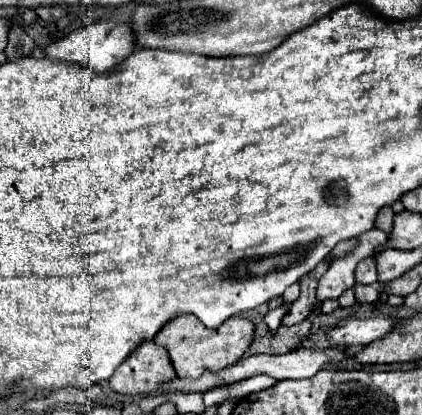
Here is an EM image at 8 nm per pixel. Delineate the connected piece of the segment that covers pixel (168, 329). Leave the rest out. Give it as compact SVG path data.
M185 314L167 322L161 328L161 332L157 332L153 342L157 346L167 348L177 376L199 378L205 368L207 370L221 370L221 368L231 366L237 360L241 360L253 342L253 332L255 332L255 324L247 318L241 318L241 316L231 316L219 328L209 330L197 317L192 314Z

